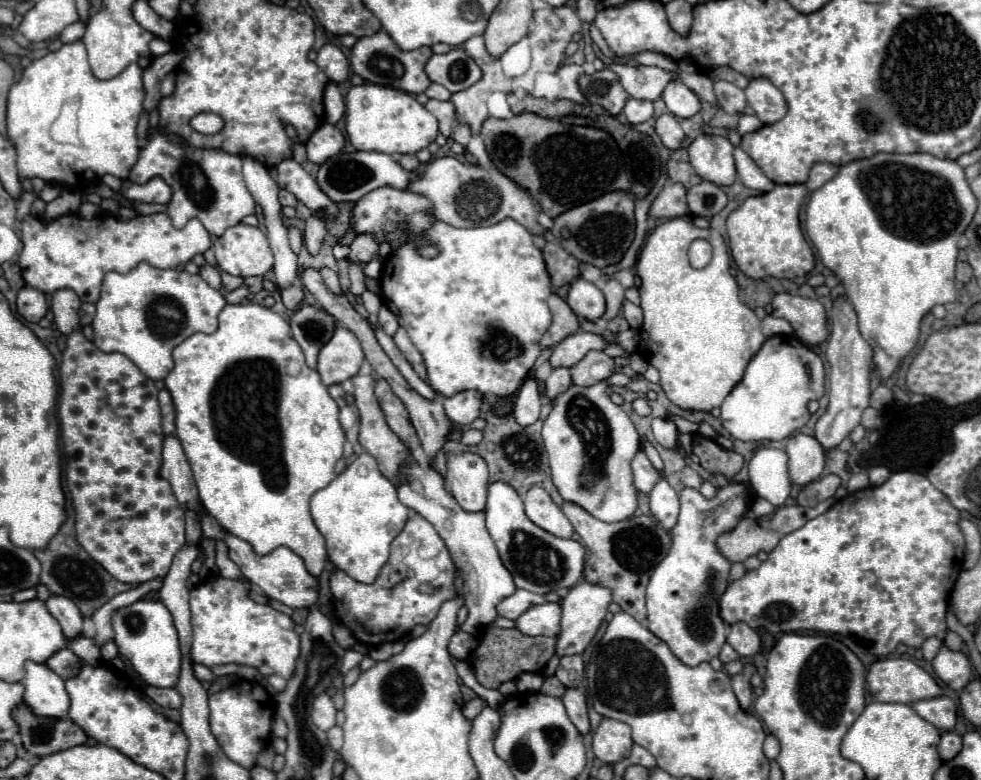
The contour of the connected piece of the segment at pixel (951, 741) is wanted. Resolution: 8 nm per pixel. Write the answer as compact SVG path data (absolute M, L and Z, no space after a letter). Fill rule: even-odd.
M947 731L941 735L941 743L939 743L939 757L943 761L953 759L953 755L957 755L957 751L961 751L961 737L953 731Z

